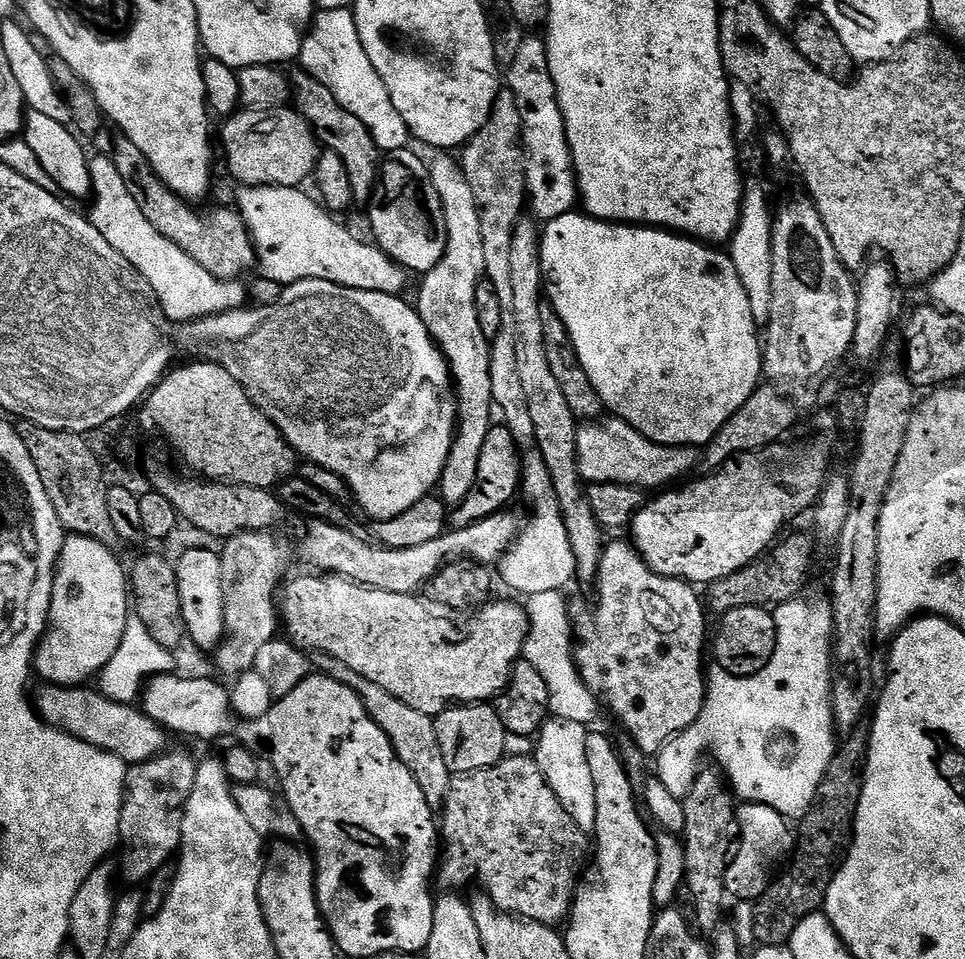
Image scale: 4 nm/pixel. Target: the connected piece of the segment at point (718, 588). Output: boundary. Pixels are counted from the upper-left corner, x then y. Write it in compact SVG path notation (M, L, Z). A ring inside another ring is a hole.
M785 535L779 541L778 547L775 549L775 552L777 551L776 557L773 560L764 558L753 560L742 570L738 570L726 578L715 580L713 584L707 585L707 611L709 613L723 614L742 606L768 608L778 604L787 604L789 600L797 599L803 593L800 591L807 586L808 575L812 572L813 537L811 535L809 535L810 537L787 536Z

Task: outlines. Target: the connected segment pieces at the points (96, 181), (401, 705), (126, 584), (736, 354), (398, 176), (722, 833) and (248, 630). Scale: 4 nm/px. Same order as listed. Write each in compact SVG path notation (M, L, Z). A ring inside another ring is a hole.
M96 154L88 161L90 166L90 178L92 179L92 195L90 205L90 219L92 225L150 282L166 318L176 326L187 326L194 320L204 320L208 316L214 316L229 310L236 310L245 303L246 292L236 282L221 282L215 280L210 270L198 266L186 250L174 246L170 238L166 238L150 224L150 218L142 214L138 202L126 190L126 182L122 182L118 170L114 166L111 155Z
M320 654L315 660L320 667L317 669L323 675L350 686L350 690L354 690L354 694L362 698L362 706L366 706L370 718L374 718L374 722L378 722L380 729L390 738L402 766L406 766L406 770L414 774L414 782L422 786L422 794L426 794L428 805L434 810L443 809L454 773L446 766L446 758L442 758L442 746L438 746L435 719L422 714L422 710L414 710L414 706L406 706L402 698L394 698L394 694L389 694L387 690L382 690L382 686L362 678L362 674L354 674L354 670L350 670L346 662L338 662L338 658Z
M69 535L56 566L48 629L36 645L34 672L49 684L84 686L99 677L118 650L130 615L130 580L109 545Z
M573 210L562 218L554 218L543 225L540 261L547 303L551 304L558 318L562 318L582 370L586 370L590 382L594 382L594 390L598 390L598 398L602 398L605 409L615 419L624 420L630 426L634 426L638 434L659 444L707 446L714 434L718 434L718 430L722 430L722 426L730 422L730 418L748 401L750 394L756 391L761 383L762 336L761 333L760 336L756 333L759 331L754 322L754 310L750 310L750 298L746 298L742 278L738 278L738 270L734 270L734 262L727 251L681 236L671 230L594 220L587 214Z
M408 148L387 153L380 166L380 179L376 181L376 188L366 208L368 220L372 223L371 239L376 247L381 248L392 263L399 264L409 273L423 274L434 270L446 250L446 218L442 214L438 190L434 190L432 181L428 178L428 170L429 165L423 164Z
M705 767L697 774L694 786L683 797L686 826L682 843L686 854L684 888L692 895L692 904L696 907L695 927L701 933L715 934L722 927L720 919L724 916L724 900L728 896L726 874L736 856L740 827L736 821L738 804L734 793L723 771L719 767L711 767Z
M272 530L240 532L237 536L227 537L223 541L224 549L219 549L218 555L222 562L224 639L215 649L214 655L221 677L235 678L241 672L253 671L258 650L262 650L266 642L277 639L278 589L289 575L287 572L292 564L292 548L276 534Z

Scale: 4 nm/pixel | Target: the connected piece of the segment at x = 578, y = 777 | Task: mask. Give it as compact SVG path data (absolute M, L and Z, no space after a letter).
M549 718L538 733L534 744L534 759L542 770L550 790L562 802L562 806L578 822L578 826L587 829L590 824L590 777L586 762L586 738L589 729L578 722L566 722Z

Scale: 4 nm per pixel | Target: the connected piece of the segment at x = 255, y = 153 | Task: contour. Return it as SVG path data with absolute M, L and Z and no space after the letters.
M295 107L279 108L269 112L237 111L223 121L224 129L220 132L220 140L224 143L224 156L228 159L228 168L241 185L278 186L279 188L300 188L303 180L311 181L316 171L316 163L320 160L322 145L316 138L312 127L302 118Z

